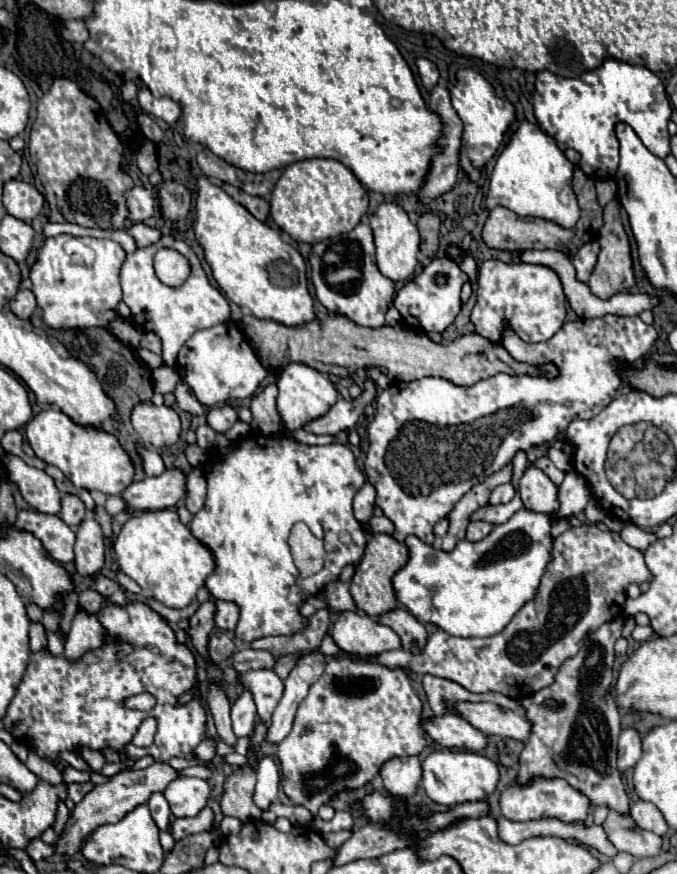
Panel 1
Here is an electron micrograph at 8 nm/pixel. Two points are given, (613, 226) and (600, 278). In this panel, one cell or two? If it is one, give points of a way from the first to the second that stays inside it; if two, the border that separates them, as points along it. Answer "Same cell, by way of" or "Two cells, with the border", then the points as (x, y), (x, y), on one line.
Same cell, by way of (606, 241)

